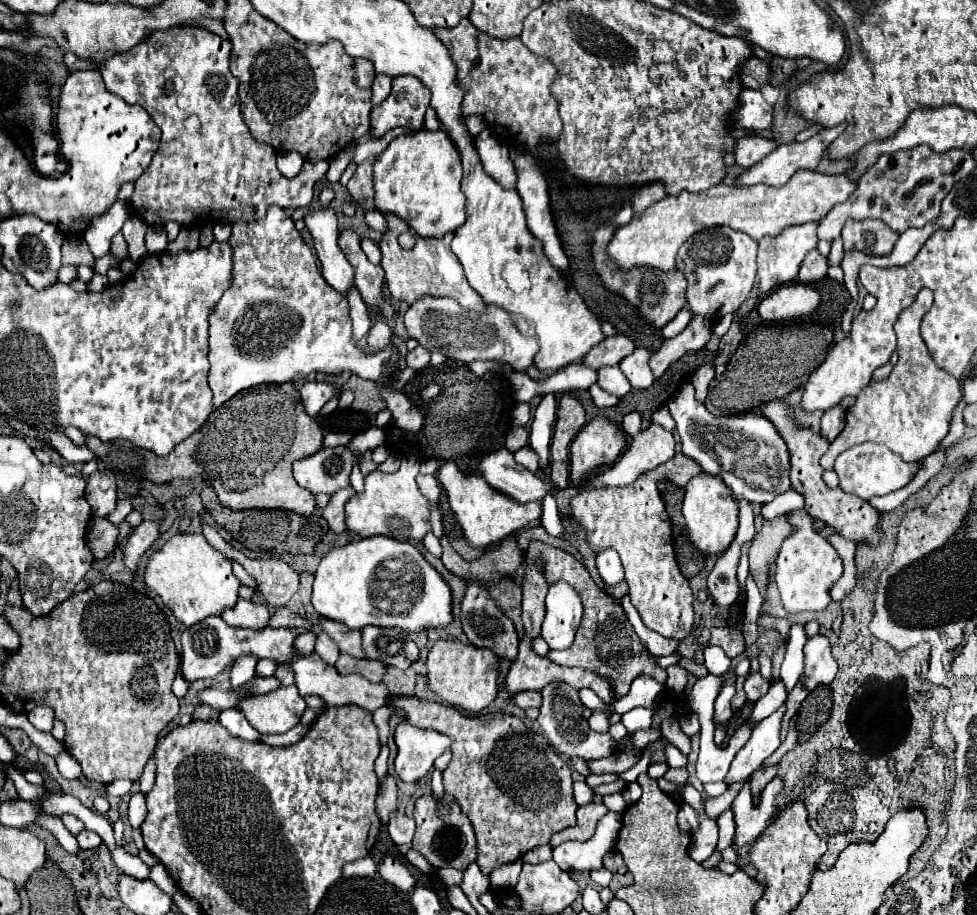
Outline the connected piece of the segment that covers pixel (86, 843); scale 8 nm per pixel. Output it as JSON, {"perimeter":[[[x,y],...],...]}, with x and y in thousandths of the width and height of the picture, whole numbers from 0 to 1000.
{"perimeter":[[[89,906],[79,913],[79,919],[81,919],[83,928],[101,928],[105,923],[103,915],[97,908],[89,908]]]}

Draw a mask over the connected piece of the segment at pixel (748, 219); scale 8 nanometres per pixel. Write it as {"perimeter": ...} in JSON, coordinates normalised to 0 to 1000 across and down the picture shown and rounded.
{"perimeter":[[[818,185],[812,196],[801,204],[752,204],[736,200],[713,211],[697,209],[695,213],[683,213],[681,217],[668,222],[656,235],[648,237],[642,246],[634,248],[621,268],[621,279],[634,294],[668,292],[675,296],[689,296],[691,281],[699,263],[722,248],[742,246],[760,252],[777,263],[783,257],[797,257],[801,248],[808,246],[840,242],[875,207],[877,200],[871,198],[867,191],[842,191],[836,187]]]}

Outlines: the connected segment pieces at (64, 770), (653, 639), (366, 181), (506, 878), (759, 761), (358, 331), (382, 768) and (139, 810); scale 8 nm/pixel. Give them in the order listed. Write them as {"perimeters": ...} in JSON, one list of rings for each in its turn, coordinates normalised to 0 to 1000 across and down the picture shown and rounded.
{"perimeters":[[[[64,821],[64,823],[58,827],[58,838],[60,838],[60,845],[62,845],[69,854],[75,854],[75,851],[83,849],[83,836],[81,836],[69,821]]],[[[644,650],[638,655],[638,666],[640,666],[640,670],[642,670],[642,674],[644,674],[644,679],[646,679],[646,683],[648,683],[650,692],[654,694],[656,703],[662,707],[662,711],[664,711],[666,716],[687,716],[687,714],[691,714],[693,701],[691,701],[691,698],[677,696],[675,692],[670,692],[670,690],[666,690],[666,687],[662,687],[662,685],[658,683],[658,679],[656,679],[656,674],[654,674],[652,666],[646,661]]],[[[378,174],[372,180],[367,180],[365,189],[355,200],[359,215],[365,220],[365,224],[369,228],[382,228],[382,213],[384,213],[384,209],[382,209],[382,176],[384,174]]],[[[533,939],[525,941],[525,943],[517,943],[513,948],[509,948],[507,952],[503,952],[503,974],[525,974],[529,967],[533,954]]],[[[803,770],[795,779],[791,779],[789,784],[777,788],[777,792],[771,799],[769,808],[752,825],[752,830],[750,830],[750,834],[746,838],[746,845],[742,849],[744,860],[769,849],[769,845],[775,843],[781,836],[781,832],[799,814],[797,795],[799,795],[801,779],[803,779]]],[[[357,314],[355,318],[355,329],[357,329],[357,336],[359,336],[359,349],[361,349],[361,373],[369,373],[378,357],[380,357],[380,351],[378,351],[378,340],[376,340],[376,333],[372,331],[367,318],[363,314]]],[[[390,814],[390,823],[384,832],[384,845],[388,851],[392,851],[396,847],[396,827],[398,827],[398,816],[396,814]]],[[[138,867],[138,869],[132,873],[132,884],[130,884],[130,893],[132,893],[134,904],[136,904],[136,906],[142,906],[144,899],[148,897],[148,891],[150,891],[148,869],[146,869],[146,867]]]]}

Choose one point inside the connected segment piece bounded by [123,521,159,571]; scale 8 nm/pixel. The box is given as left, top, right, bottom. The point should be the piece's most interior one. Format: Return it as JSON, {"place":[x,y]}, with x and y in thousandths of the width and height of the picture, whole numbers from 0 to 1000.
{"place":[145,586]}

